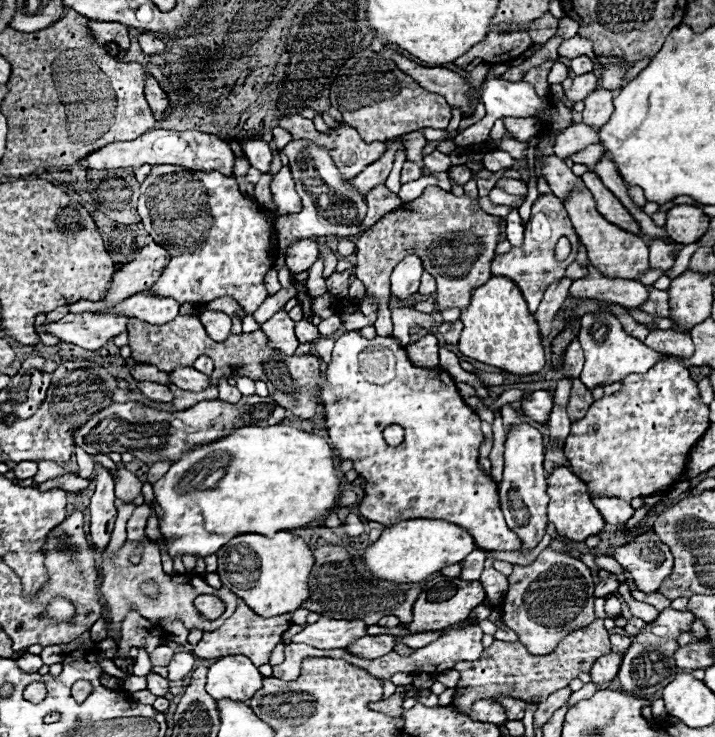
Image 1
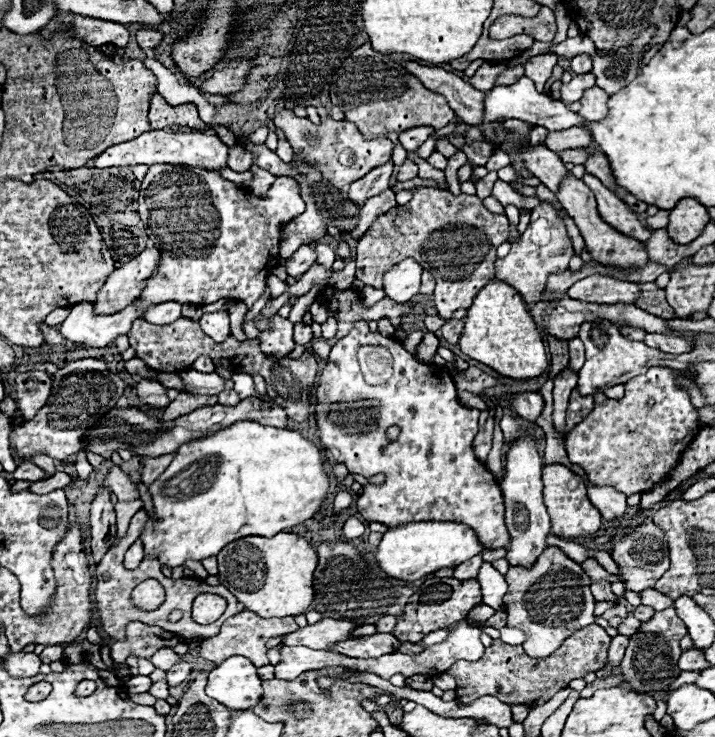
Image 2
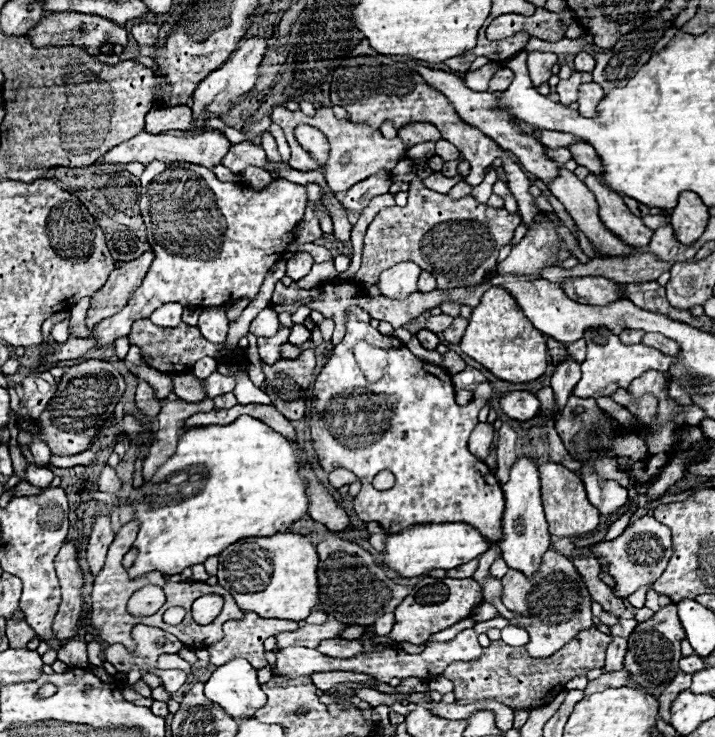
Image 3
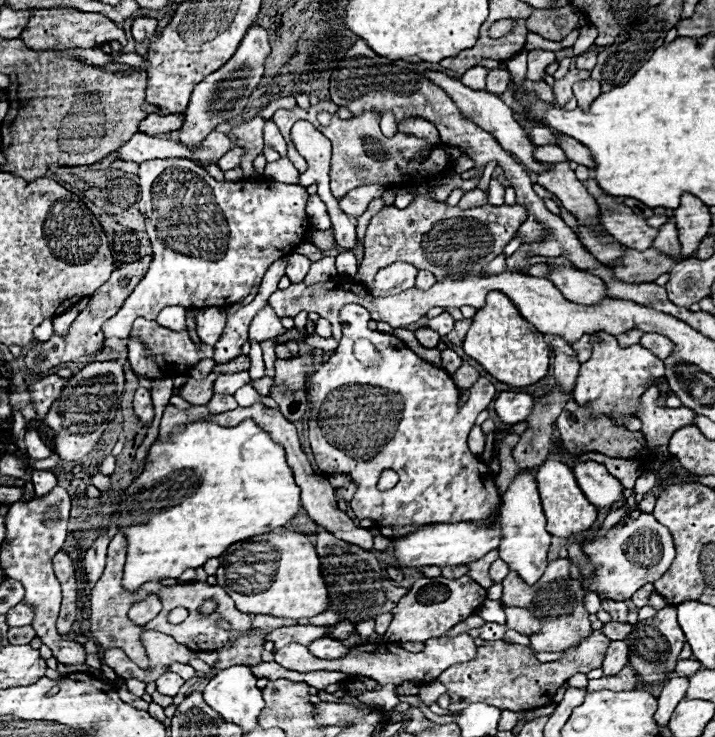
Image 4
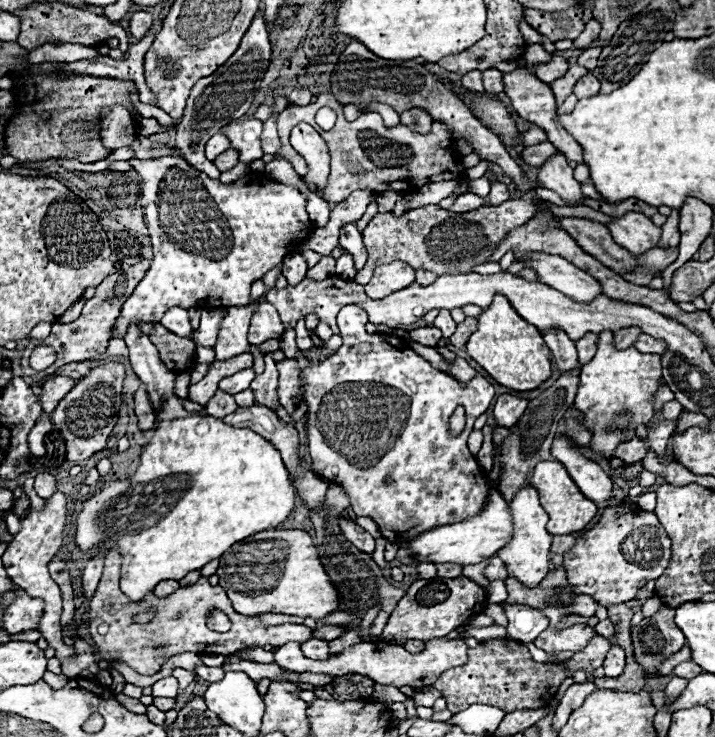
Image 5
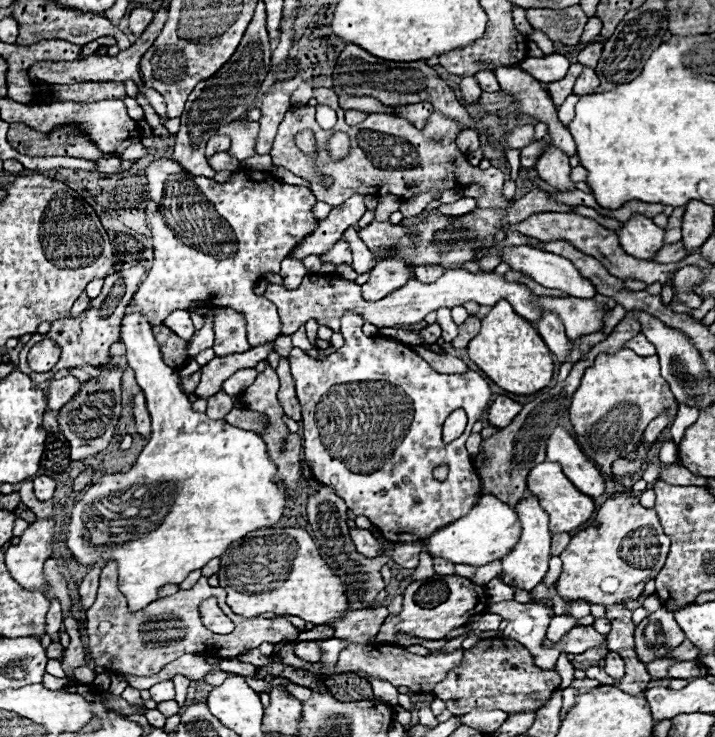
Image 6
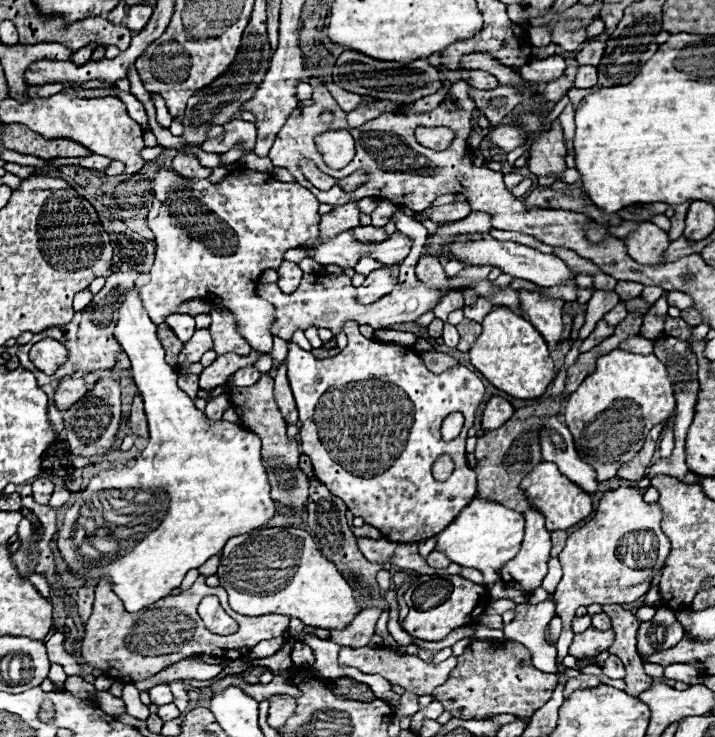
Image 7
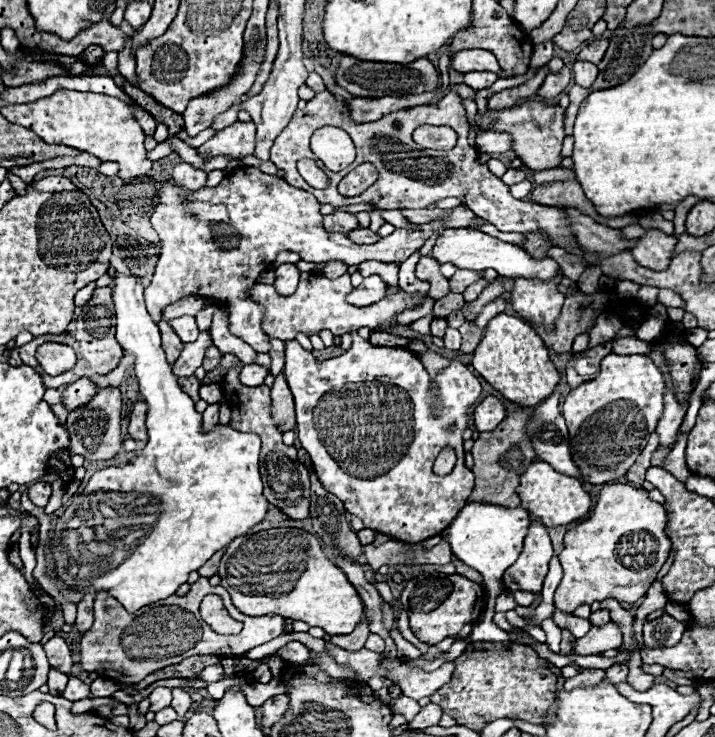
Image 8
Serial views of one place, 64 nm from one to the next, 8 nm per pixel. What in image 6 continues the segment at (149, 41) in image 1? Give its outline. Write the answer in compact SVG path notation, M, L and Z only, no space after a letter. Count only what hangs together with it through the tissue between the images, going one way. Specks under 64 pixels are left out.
M134 8L132 12L130 12L130 18L128 18L128 22L130 22L130 32L134 34L134 36L140 36L144 30L146 30L146 26L152 22L152 16L154 16L154 12L152 10L148 10L148 8Z

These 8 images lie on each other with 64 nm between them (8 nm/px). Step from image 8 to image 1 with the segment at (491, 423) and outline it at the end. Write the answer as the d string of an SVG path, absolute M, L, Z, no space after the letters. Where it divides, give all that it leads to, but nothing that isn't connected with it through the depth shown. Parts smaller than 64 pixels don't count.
M536 390L536 392L532 392L532 394L528 394L528 396L522 398L520 410L526 416L530 416L532 420L536 420L536 422L542 424L542 422L546 422L548 414L552 410L552 398L548 396L546 390Z

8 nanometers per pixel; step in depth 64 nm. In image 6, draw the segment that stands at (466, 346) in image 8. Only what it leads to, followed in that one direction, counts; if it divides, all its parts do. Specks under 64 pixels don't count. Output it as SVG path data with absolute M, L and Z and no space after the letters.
M468 316L468 318L458 326L458 336L454 338L452 346L464 350L464 348L470 344L470 338L474 338L474 334L478 334L478 330L480 330L480 320Z

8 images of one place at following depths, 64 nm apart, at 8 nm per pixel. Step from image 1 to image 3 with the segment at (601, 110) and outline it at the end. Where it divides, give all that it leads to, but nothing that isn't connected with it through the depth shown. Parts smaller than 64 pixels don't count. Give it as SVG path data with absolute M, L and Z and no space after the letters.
M588 82L586 86L580 86L578 88L578 104L580 104L580 114L586 116L586 118L594 118L598 112L596 112L596 106L600 102L600 98L604 98L604 90L596 84L596 82Z

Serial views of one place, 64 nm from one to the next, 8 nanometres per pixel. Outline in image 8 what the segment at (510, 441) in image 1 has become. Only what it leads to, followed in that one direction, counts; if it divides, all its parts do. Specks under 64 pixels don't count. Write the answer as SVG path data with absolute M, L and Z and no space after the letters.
M532 520L530 530L524 538L524 550L518 560L504 572L502 582L510 592L532 592L540 594L544 576L548 572L548 562L554 556L554 548L548 530L542 522Z

